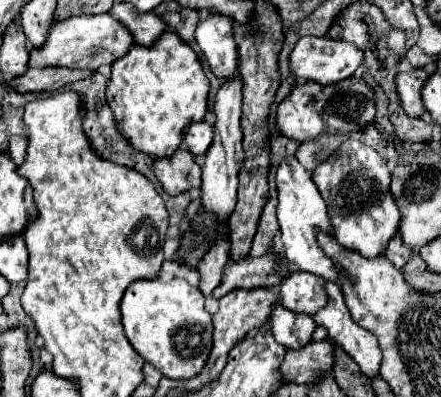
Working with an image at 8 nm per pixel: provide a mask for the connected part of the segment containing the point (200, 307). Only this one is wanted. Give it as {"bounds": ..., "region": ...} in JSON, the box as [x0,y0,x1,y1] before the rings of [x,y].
{"bounds":[121,278,211,380],"region":[[[159,278],[135,280],[121,300],[121,324],[135,352],[153,364],[163,376],[185,380],[201,372],[211,348],[211,314],[205,310],[205,296],[183,278],[161,282]]]}

